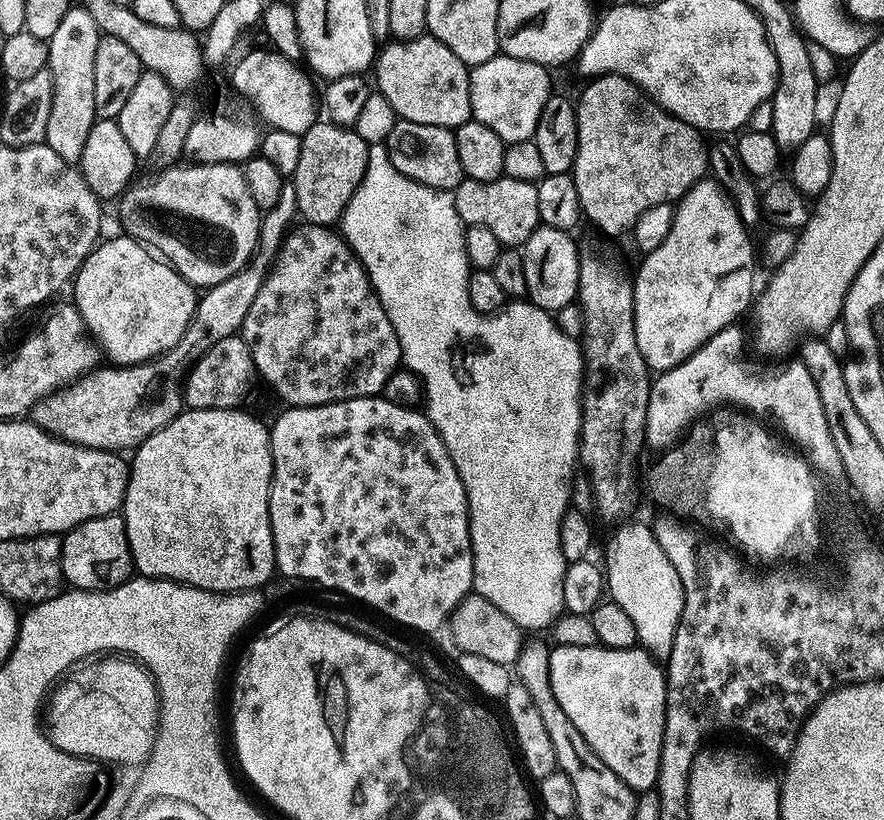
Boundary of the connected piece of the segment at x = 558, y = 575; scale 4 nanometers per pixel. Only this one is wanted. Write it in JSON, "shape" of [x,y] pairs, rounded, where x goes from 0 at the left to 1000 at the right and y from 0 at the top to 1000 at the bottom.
{"shape":[[[438,174],[416,177],[414,212],[405,232],[400,232],[400,241],[396,241],[382,278],[421,341],[421,352],[425,355],[426,363],[432,368],[432,378],[437,378],[437,388],[441,388],[441,398],[446,398],[446,407],[450,407],[456,448],[475,465],[482,490],[484,485],[484,498],[482,496],[484,513],[495,524],[514,563],[514,573],[518,573],[518,583],[523,583],[523,593],[527,598],[527,612],[529,613],[529,640],[536,680],[534,716],[537,726],[550,729],[550,734],[559,734],[559,739],[563,739],[568,749],[577,749],[577,754],[581,754],[581,759],[590,768],[623,767],[639,745],[636,705],[640,684],[633,665],[633,643],[636,632],[645,622],[643,609],[647,605],[647,579],[650,578],[652,571],[654,576],[656,555],[656,510],[658,506],[656,485],[661,472],[661,437],[657,416],[636,407],[631,402],[626,382],[613,378],[603,370],[596,372],[597,380],[567,378],[560,383],[549,383],[536,374],[529,357],[532,323],[525,289],[527,276],[518,266],[511,234],[501,229],[488,229],[477,222],[468,222],[468,217],[459,217],[459,212],[455,212],[450,202],[441,198]]]}

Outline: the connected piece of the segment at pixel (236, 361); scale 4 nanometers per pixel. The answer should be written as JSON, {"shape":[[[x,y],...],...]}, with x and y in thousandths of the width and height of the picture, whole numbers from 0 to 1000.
{"shape":[[[268,407],[260,412],[251,412],[251,417],[245,417],[242,422],[238,422],[238,427],[233,427],[229,432],[229,437],[224,437],[224,441],[217,445],[212,459],[207,460],[206,463],[208,490],[213,498],[223,498],[224,500],[269,498],[277,491],[275,488],[284,480],[285,472],[288,468],[292,468],[292,455],[287,446],[287,437],[283,437],[283,427],[278,422],[275,409]]]}

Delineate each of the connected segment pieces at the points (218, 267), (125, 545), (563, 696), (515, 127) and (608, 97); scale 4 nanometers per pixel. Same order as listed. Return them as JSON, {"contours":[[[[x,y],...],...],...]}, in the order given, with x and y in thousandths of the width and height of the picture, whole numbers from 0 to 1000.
{"contours":[[[[213,200],[184,206],[173,224],[146,228],[136,249],[136,273],[150,293],[157,293],[199,328],[199,333],[226,354],[256,344],[281,323],[290,305],[295,257],[278,228],[275,204],[265,200]]],[[[128,627],[115,632],[102,632],[71,650],[68,660],[68,684],[70,685],[70,700],[74,709],[83,718],[93,722],[119,722],[121,717],[131,717],[135,712],[140,712],[144,707],[150,706],[149,672],[147,671],[147,661],[143,656],[139,628]]],[[[682,788],[626,789],[622,794],[622,837],[627,841],[627,851],[631,851],[631,861],[636,861],[636,866],[640,866],[640,876],[645,876],[645,880],[649,880],[649,885],[654,885],[654,895],[658,895],[658,900],[663,900],[663,905],[667,905],[667,915],[672,915],[672,920],[676,920],[676,924],[681,924],[681,929],[686,929],[686,934],[690,934],[690,939],[695,939],[695,944],[699,944],[699,949],[704,949],[704,954],[708,954],[721,967],[741,962],[747,921],[749,920],[749,895],[753,885],[756,832],[752,816],[730,790],[723,788],[718,790],[684,790]]],[[[562,66],[559,71],[537,79],[529,90],[534,145],[545,149],[545,154],[554,154],[554,159],[559,159],[559,163],[563,163],[563,168],[568,168],[571,177],[603,170],[609,144],[613,144],[613,129],[618,129],[620,118],[627,112],[620,88],[621,84],[609,76],[595,76],[590,71],[577,71],[569,66]]],[[[676,93],[664,99],[650,123],[654,144],[654,188],[646,207],[654,227],[656,257],[688,288],[709,284],[735,251],[760,249],[775,239],[802,209],[802,177],[792,157],[759,141],[706,93]]]]}

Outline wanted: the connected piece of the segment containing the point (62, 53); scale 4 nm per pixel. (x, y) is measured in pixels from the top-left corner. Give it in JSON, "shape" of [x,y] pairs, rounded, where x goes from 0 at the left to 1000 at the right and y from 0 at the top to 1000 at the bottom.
{"shape":[[[93,7],[77,11],[75,22],[66,30],[66,37],[52,50],[54,56],[54,82],[52,84],[61,100],[61,124],[57,129],[57,145],[52,149],[50,174],[66,193],[76,200],[89,201],[93,178],[109,151],[106,134],[106,66],[111,66],[114,46],[113,33]]]}

